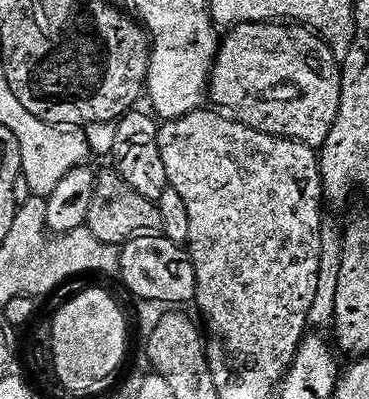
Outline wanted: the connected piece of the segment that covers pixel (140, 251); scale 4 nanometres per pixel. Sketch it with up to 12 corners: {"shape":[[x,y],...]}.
{"shape":[[166,235],[123,244],[118,274],[147,303],[191,303],[197,273]]}

